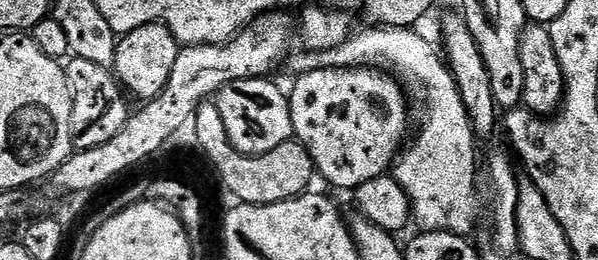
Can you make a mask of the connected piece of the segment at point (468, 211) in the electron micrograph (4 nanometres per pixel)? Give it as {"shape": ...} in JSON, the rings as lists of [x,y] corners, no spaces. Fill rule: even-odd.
{"shape":[[[387,26],[384,28],[369,28],[362,34],[354,33],[342,46],[334,46],[332,50],[320,52],[301,52],[298,58],[292,59],[297,72],[320,70],[323,66],[368,66],[370,68],[384,68],[389,72],[406,70],[417,82],[425,85],[425,94],[429,97],[429,115],[425,118],[425,127],[412,139],[413,150],[406,149],[395,163],[395,177],[401,187],[409,194],[409,201],[413,203],[412,215],[422,222],[426,231],[449,230],[452,234],[462,236],[472,235],[477,226],[477,217],[481,214],[481,202],[477,199],[477,142],[478,135],[473,129],[473,121],[469,118],[467,108],[461,99],[459,88],[453,79],[453,73],[439,53],[438,47],[428,42],[413,28]]]}

